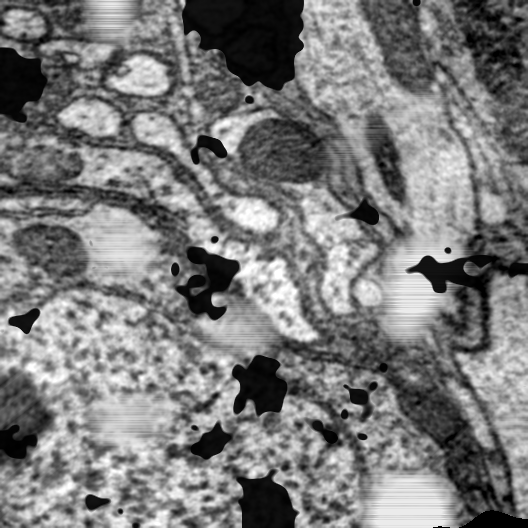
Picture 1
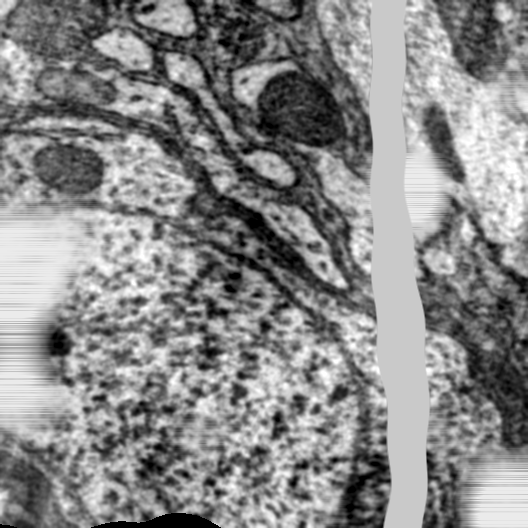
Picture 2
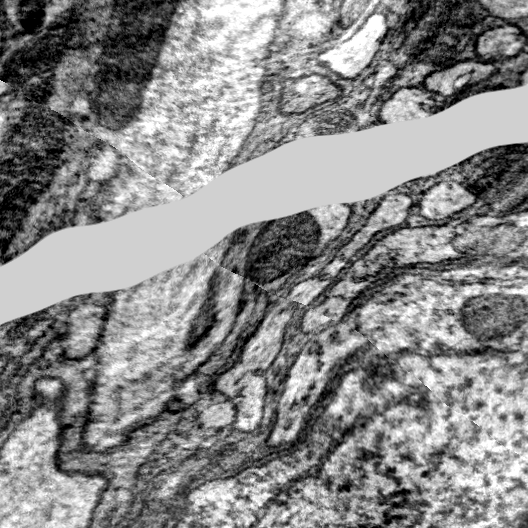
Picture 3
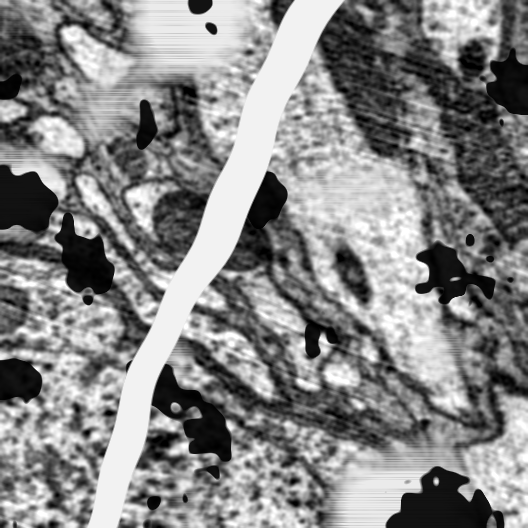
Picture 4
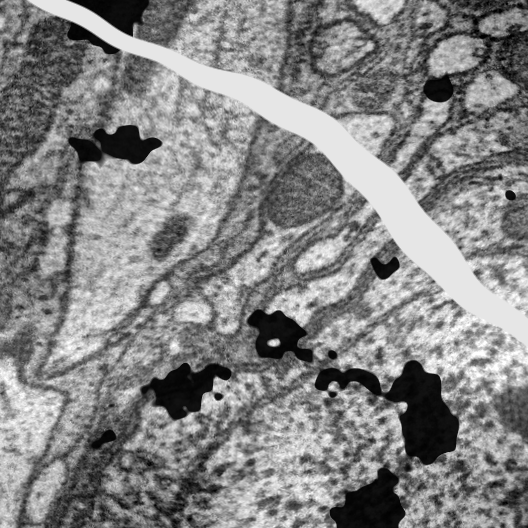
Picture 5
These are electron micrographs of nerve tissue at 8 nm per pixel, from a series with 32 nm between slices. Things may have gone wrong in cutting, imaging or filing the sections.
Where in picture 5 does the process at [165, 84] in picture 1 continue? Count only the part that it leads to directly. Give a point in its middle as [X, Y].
[454, 55]

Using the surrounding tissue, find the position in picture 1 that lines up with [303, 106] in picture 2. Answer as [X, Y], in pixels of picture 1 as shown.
[283, 147]

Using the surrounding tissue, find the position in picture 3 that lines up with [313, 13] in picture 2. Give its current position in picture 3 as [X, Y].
[262, 112]

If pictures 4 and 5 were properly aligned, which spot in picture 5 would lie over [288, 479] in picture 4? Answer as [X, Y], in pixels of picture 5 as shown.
[253, 447]

